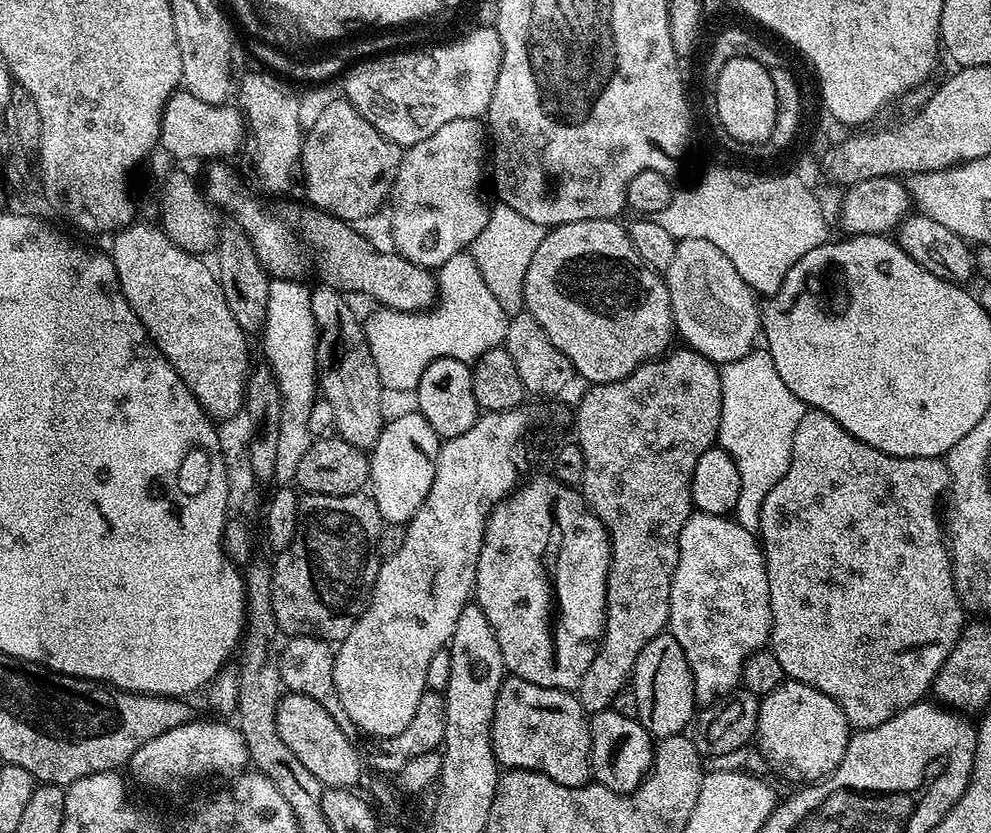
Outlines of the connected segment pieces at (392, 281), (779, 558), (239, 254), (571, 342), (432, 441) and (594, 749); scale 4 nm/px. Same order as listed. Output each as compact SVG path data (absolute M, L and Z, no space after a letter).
M319 210L311 213L312 221L308 224L308 236L312 239L312 248L320 259L320 272L324 275L323 283L329 288L338 288L345 294L361 292L372 300L377 300L377 305L393 308L399 312L426 312L437 303L438 280L429 269L410 262L406 257L397 254L395 251L379 252L371 248L358 233L355 232L351 223L340 220L336 216L330 216Z
M805 410L802 422L798 422L798 430L794 430L790 466L786 474L782 474L782 482L778 482L778 486L774 486L770 494L766 494L766 502L762 502L758 536L764 549L770 586L770 651L774 658L778 658L787 679L814 686L814 690L822 690L822 694L834 698L834 702L838 702L853 729L882 726L882 722L890 722L890 718L894 718L910 705L921 703L927 697L924 695L929 695L942 662L946 662L950 650L954 650L966 627L966 608L960 603L960 595L956 593L956 583L952 577L952 554L946 543L941 517L940 520L936 517L936 499L939 498L940 492L947 493L949 488L948 466L941 457L891 456L874 446L855 440L841 424L834 422L834 418L830 418L825 412Z
M226 226L219 229L219 244L214 249L216 264L214 271L222 286L222 294L226 298L226 306L230 306L230 314L234 314L234 322L242 326L246 334L263 333L266 318L266 298L270 298L272 280L268 271L262 266L254 246L248 241L248 235L239 226Z
M615 219L611 220L579 220L578 222L570 222L569 224L555 225L545 234L542 244L534 253L534 258L530 261L530 268L526 273L525 290L524 290L524 308L534 318L534 322L538 322L538 326L542 326L542 330L546 330L546 338L550 338L550 342L554 342L554 346L558 346L558 350L562 350L562 354L566 354L566 358L570 358L572 363L572 371L577 377L580 376L584 380L588 380L589 385L605 384L606 382L618 382L622 378L626 378L634 370L638 370L638 366L642 366L648 360L657 360L663 356L665 352L673 347L674 341L674 325L672 322L672 307L670 306L670 294L665 277L661 273L656 272L653 268L648 268L642 262L642 258L638 258L638 250L634 250L634 246L628 237L628 229L622 223Z
M419 411L404 412L385 423L382 434L378 438L376 447L370 452L370 495L378 506L381 521L390 524L407 525L412 515L422 506L426 494L430 494L430 486L434 486L434 470L436 469L435 455L442 443L438 434L421 416Z
M614 711L593 712L588 721L590 730L590 772L601 789L610 792L632 792L645 780L654 763L654 738L637 718L622 718Z

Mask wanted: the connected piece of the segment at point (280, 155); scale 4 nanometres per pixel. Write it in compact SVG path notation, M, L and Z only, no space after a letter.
M248 72L241 78L240 88L238 84L238 96L240 92L238 104L246 121L246 139L243 141L242 148L248 151L252 172L266 191L288 192L292 188L292 171L295 173L300 163L300 146L305 129L302 124L300 128L300 100L292 93L293 85L285 82L279 75L268 72Z

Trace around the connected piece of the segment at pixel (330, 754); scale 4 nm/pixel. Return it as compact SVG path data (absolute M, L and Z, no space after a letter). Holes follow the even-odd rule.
M301 692L281 695L276 708L276 724L282 741L325 788L355 789L360 780L360 756L351 744L349 733L340 728L339 719L314 698ZM333 716L333 717L332 717Z

